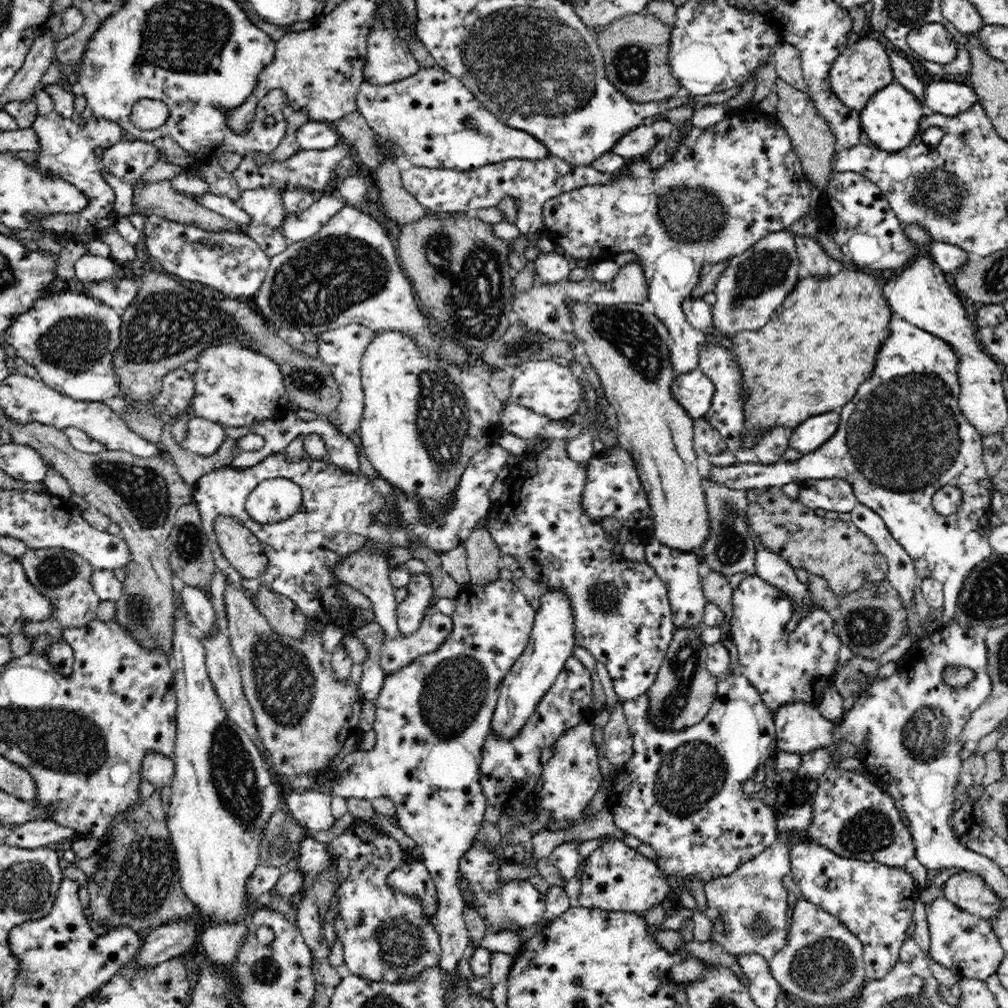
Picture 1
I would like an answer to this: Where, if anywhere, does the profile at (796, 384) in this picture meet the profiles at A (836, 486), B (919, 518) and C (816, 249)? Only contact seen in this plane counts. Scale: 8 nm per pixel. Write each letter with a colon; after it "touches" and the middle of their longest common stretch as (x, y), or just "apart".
A: apart
B: touches (874, 364)
C: touches (808, 275)

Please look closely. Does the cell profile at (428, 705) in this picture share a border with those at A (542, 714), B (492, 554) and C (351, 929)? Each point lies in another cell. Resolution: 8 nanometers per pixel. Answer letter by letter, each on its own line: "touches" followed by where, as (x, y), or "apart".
A: touches (479, 769)
B: touches (483, 584)
C: touches (439, 945)

